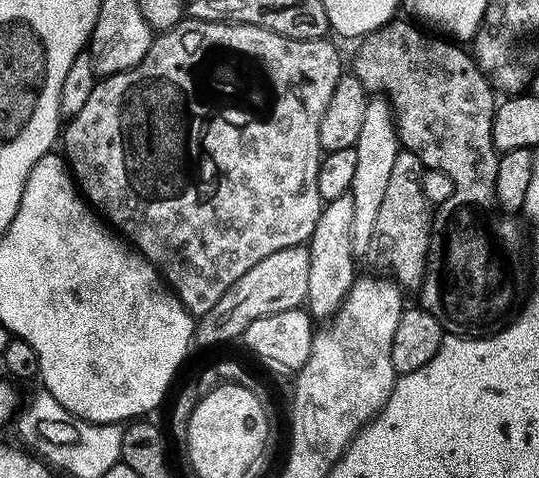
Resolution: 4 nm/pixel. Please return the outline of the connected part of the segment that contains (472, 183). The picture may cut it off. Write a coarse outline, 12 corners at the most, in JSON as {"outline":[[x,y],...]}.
{"outline":[[395,20],[352,73],[400,145],[455,189],[421,307],[517,302],[496,201],[499,100],[474,57]]}

